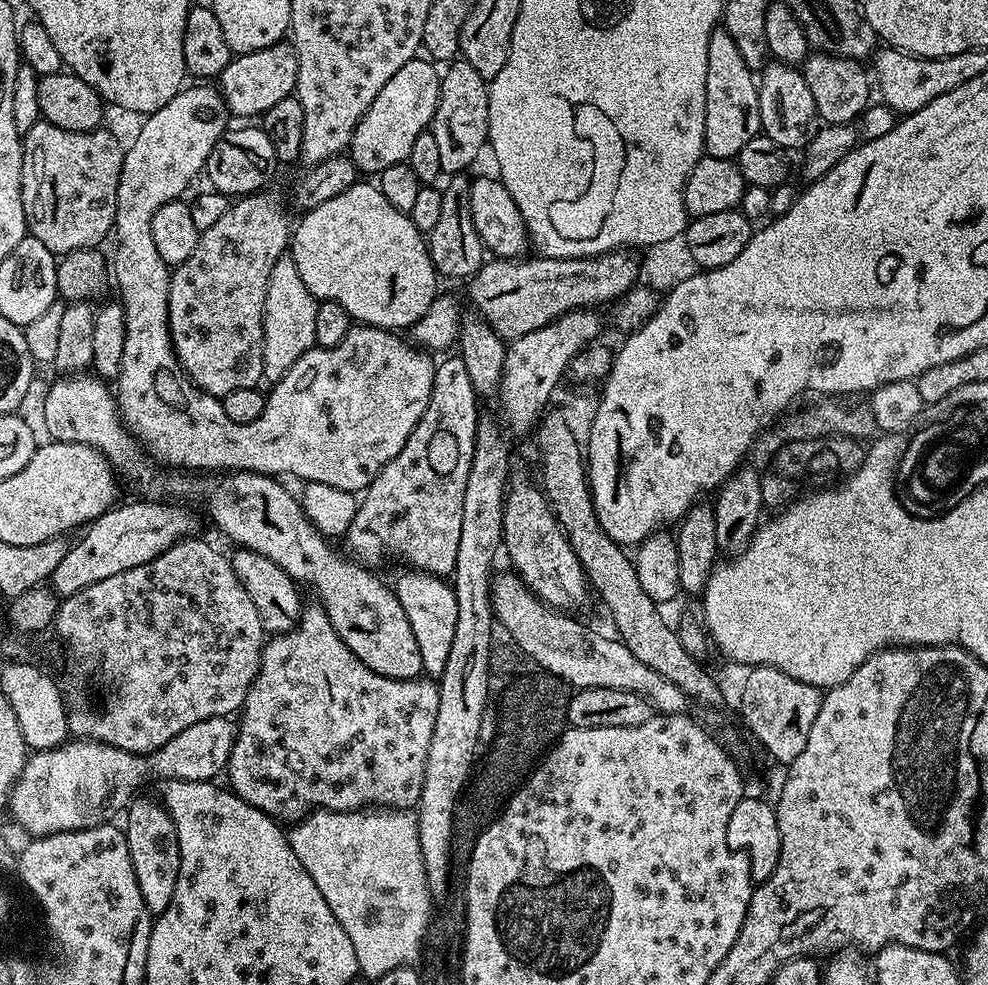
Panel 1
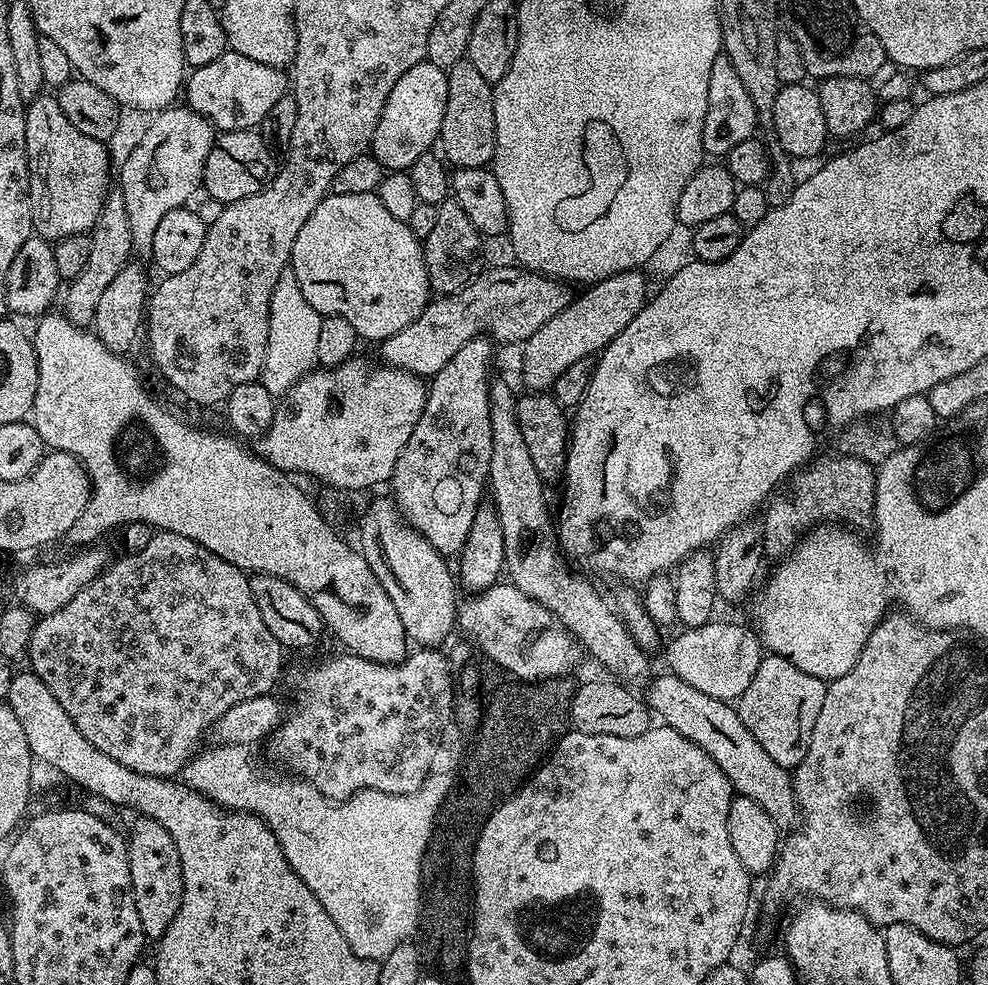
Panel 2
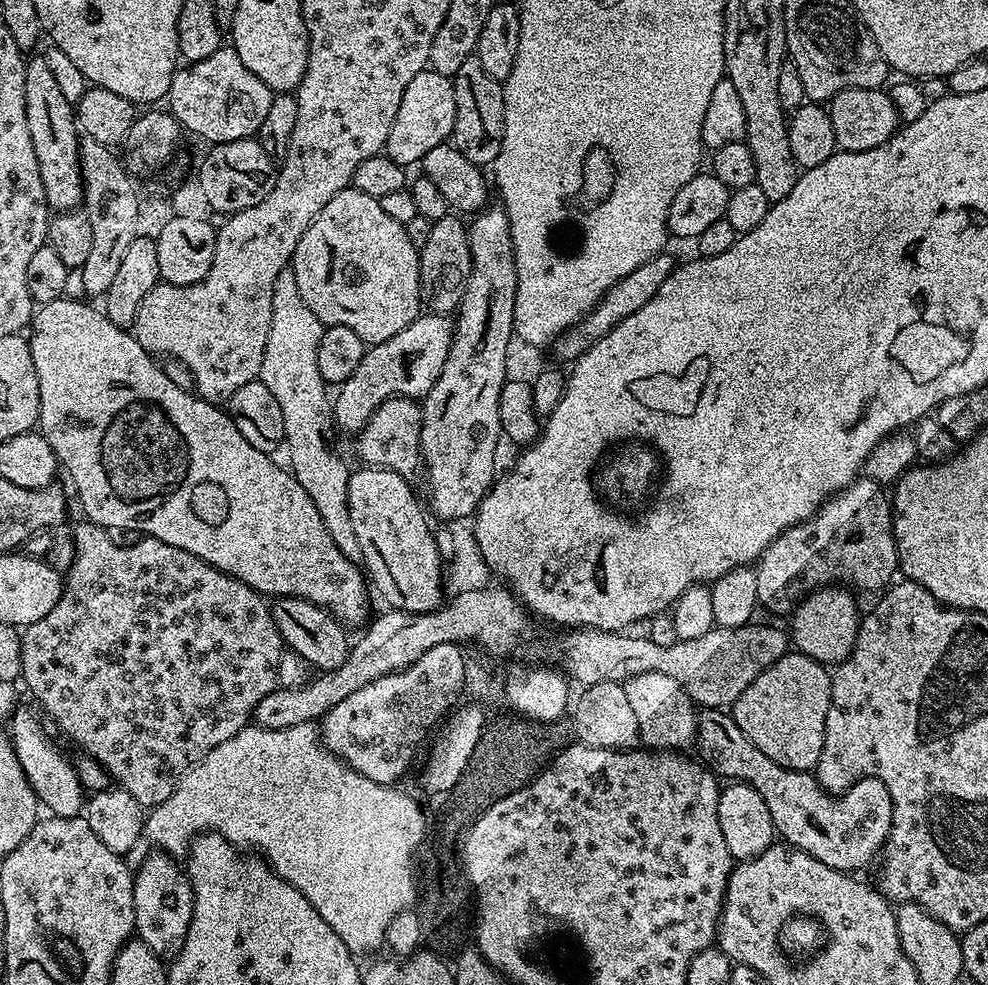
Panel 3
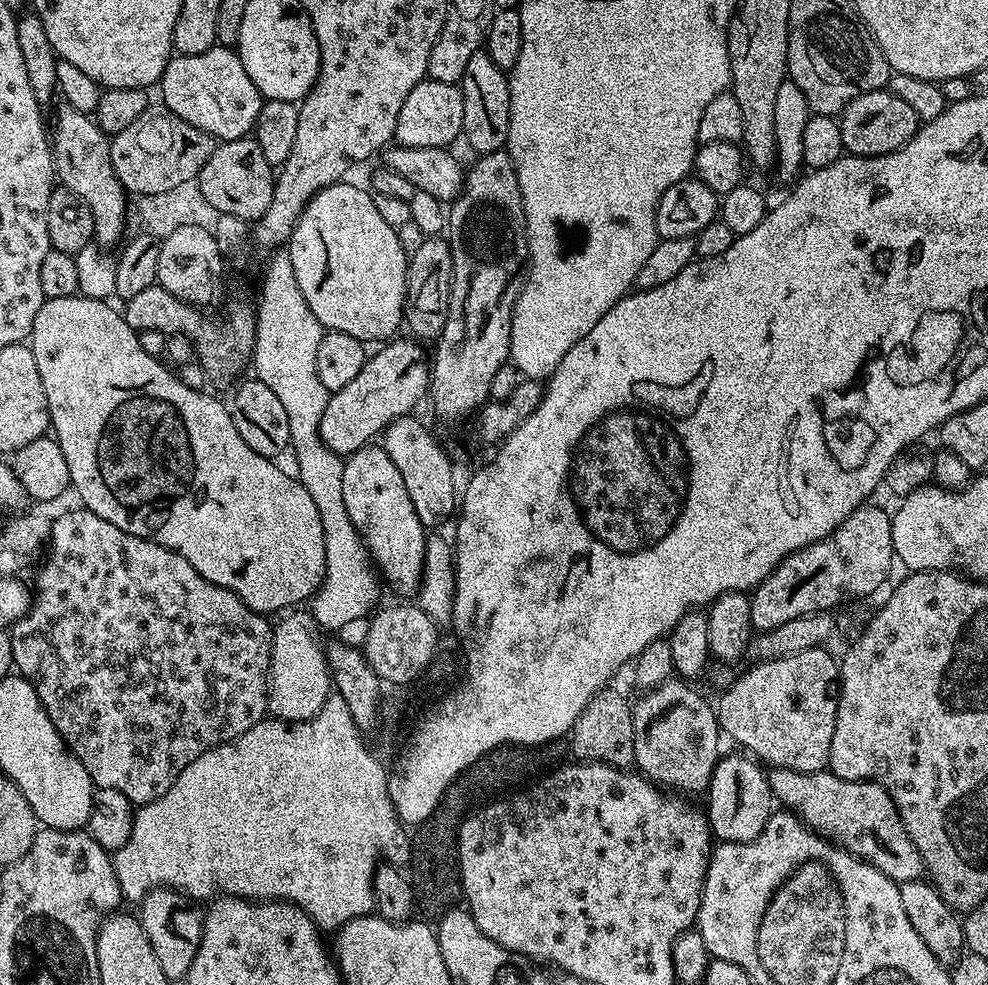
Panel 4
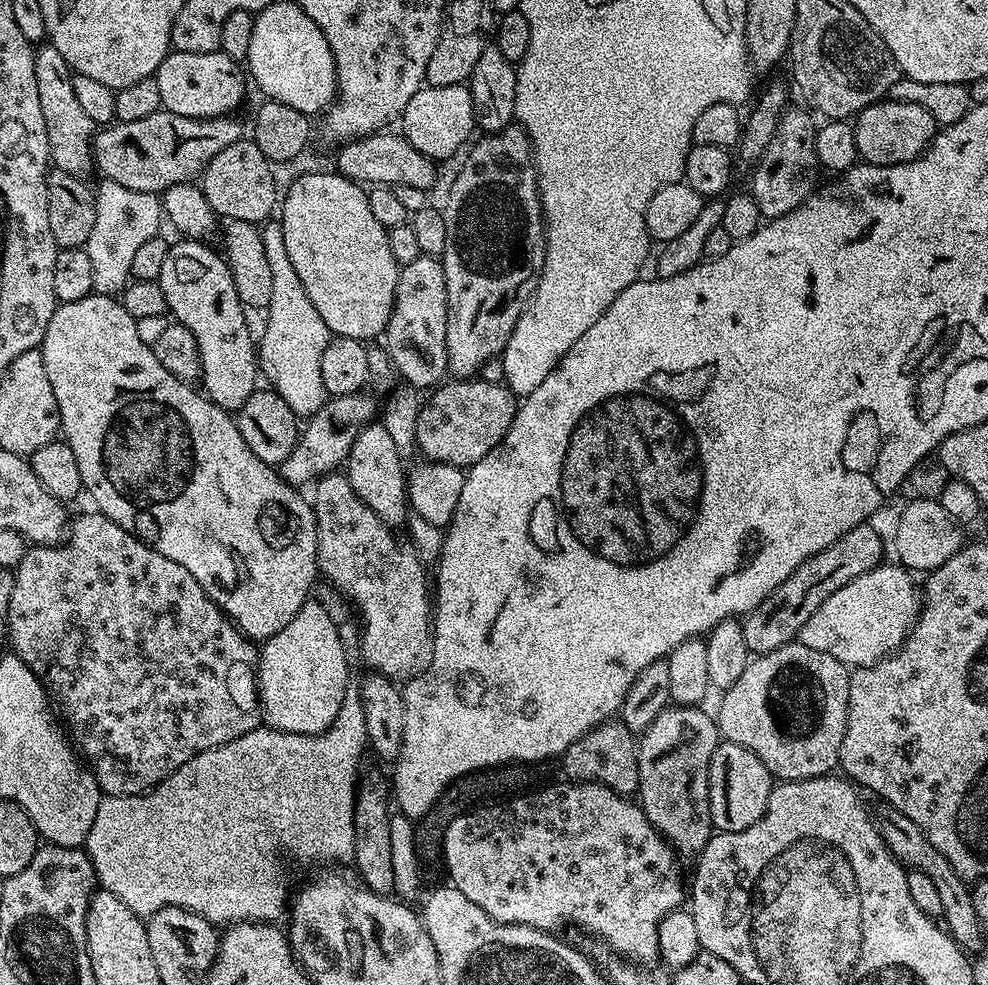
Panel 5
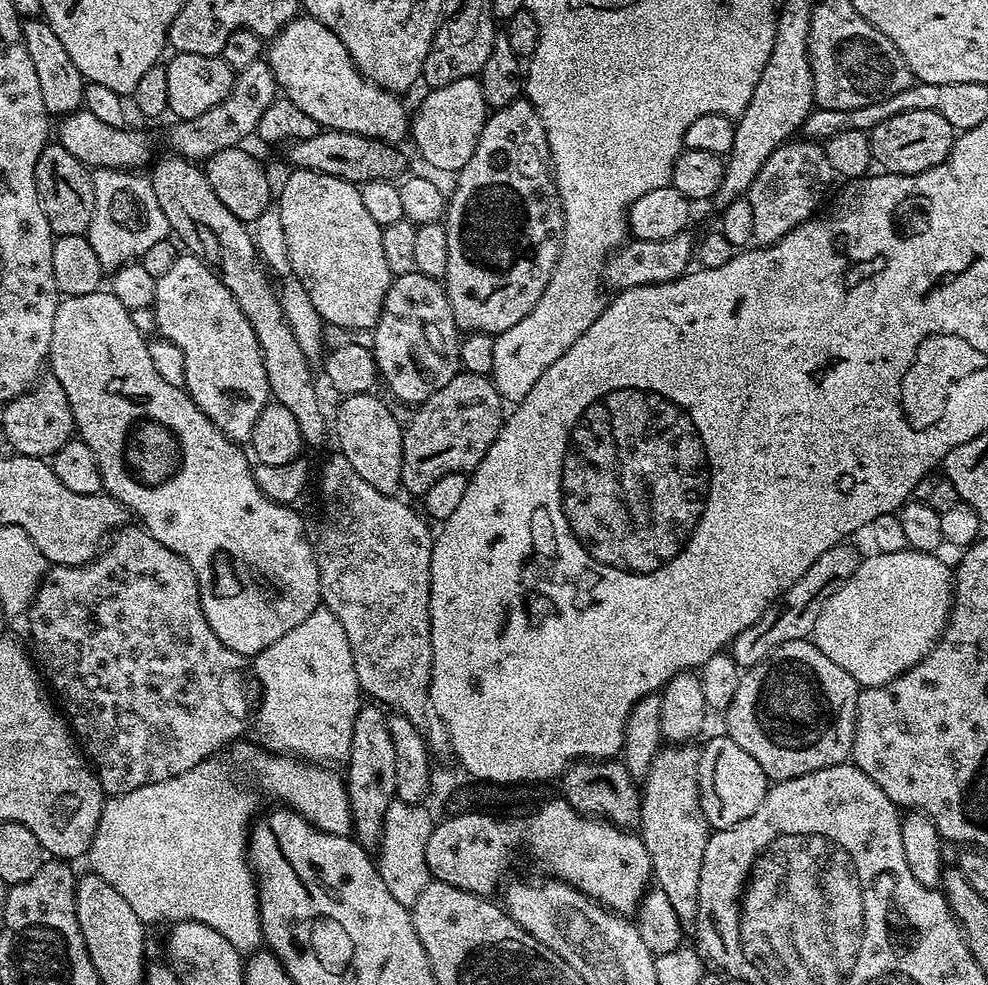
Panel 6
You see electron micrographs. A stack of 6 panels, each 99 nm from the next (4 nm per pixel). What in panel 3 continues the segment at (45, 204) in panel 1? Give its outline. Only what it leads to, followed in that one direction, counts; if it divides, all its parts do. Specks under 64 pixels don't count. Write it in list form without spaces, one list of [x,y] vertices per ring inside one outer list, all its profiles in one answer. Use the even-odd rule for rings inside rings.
[[[36,55],[24,65],[26,126],[30,126],[30,138],[34,142],[34,154],[38,158],[38,170],[42,174],[49,209],[53,213],[70,212],[79,209],[84,199],[84,175],[80,169],[81,137],[78,135],[76,113],[74,106],[62,95],[50,65],[43,55]]]

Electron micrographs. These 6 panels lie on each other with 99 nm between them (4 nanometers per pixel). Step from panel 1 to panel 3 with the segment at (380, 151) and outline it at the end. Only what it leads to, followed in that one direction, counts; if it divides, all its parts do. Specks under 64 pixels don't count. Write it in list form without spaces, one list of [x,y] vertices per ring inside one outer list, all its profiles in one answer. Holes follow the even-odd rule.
[[[431,70],[414,74],[414,82],[410,82],[410,86],[406,86],[406,94],[402,94],[402,106],[398,106],[394,126],[390,126],[386,154],[394,162],[405,166],[419,165],[424,156],[434,150],[434,146],[445,143],[451,137],[455,117],[451,79]]]

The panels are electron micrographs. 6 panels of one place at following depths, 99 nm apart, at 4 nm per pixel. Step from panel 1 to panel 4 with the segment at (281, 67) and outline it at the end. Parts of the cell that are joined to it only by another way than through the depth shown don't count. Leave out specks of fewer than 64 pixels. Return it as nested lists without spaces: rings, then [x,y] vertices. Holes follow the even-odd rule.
[[[219,46],[202,54],[173,55],[160,75],[158,91],[164,99],[161,100],[163,107],[178,114],[182,122],[206,130],[220,142],[245,139],[255,129],[262,103],[260,92],[254,82],[250,82],[250,74],[246,74],[240,55],[233,49]]]

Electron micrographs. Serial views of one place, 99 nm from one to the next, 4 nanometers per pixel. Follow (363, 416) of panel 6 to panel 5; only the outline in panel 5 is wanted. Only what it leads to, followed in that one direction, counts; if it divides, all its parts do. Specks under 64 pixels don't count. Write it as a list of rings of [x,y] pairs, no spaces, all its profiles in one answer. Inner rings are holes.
[[[380,422],[368,423],[354,439],[346,461],[346,475],[354,494],[358,494],[384,524],[397,526],[410,516],[406,464],[400,460],[389,431]]]

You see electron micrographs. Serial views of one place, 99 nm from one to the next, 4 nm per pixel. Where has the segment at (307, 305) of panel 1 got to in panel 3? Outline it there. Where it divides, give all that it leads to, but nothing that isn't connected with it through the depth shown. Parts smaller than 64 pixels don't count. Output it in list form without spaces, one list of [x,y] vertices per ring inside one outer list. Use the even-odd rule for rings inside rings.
[[[290,266],[284,268],[282,274],[278,274],[278,282],[274,282],[272,329],[258,378],[266,390],[274,394],[278,406],[282,406],[284,439],[289,447],[286,464],[292,477],[300,483],[302,490],[306,490],[306,494],[310,494],[310,502],[314,502],[330,538],[334,538],[334,546],[338,546],[346,558],[359,561],[358,534],[354,534],[348,505],[350,468],[340,461],[339,454],[328,445],[324,437],[328,424],[330,426],[333,423],[330,392],[322,374],[318,374],[318,338],[322,338],[324,330],[325,325],[321,324],[314,310],[306,306],[298,290],[298,278],[294,278],[294,270]]]

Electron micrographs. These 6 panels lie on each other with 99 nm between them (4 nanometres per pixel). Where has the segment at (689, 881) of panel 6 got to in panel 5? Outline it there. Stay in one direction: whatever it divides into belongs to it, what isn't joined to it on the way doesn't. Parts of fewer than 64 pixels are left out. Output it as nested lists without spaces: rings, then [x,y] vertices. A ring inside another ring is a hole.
[[[669,706],[650,722],[650,726],[639,733],[638,774],[640,786],[638,789],[638,803],[646,814],[650,826],[665,840],[673,852],[681,857],[699,857],[706,846],[706,842],[714,834],[712,815],[710,814],[710,758],[714,758],[714,750],[722,742],[719,727],[711,715],[704,713],[700,706]]]

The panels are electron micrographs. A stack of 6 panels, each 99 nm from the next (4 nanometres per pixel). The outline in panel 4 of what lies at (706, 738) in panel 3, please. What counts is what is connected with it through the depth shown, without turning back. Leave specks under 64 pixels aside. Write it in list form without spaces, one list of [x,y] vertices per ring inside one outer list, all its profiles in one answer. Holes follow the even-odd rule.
[[[772,768],[768,785],[773,797],[785,809],[796,813],[813,832],[860,860],[867,860],[886,878],[905,884],[925,875],[924,855],[914,846],[900,817],[900,810],[881,784],[866,780],[843,780],[830,770],[799,772],[789,768]]]

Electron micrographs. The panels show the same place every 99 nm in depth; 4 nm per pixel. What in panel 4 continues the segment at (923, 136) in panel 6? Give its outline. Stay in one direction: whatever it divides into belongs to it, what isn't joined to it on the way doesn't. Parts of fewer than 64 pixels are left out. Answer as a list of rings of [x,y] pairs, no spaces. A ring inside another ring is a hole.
[[[881,90],[878,92],[863,92],[858,94],[840,113],[840,129],[844,150],[850,156],[881,156],[887,152],[897,152],[902,145],[914,138],[921,120],[902,98],[893,92]]]

